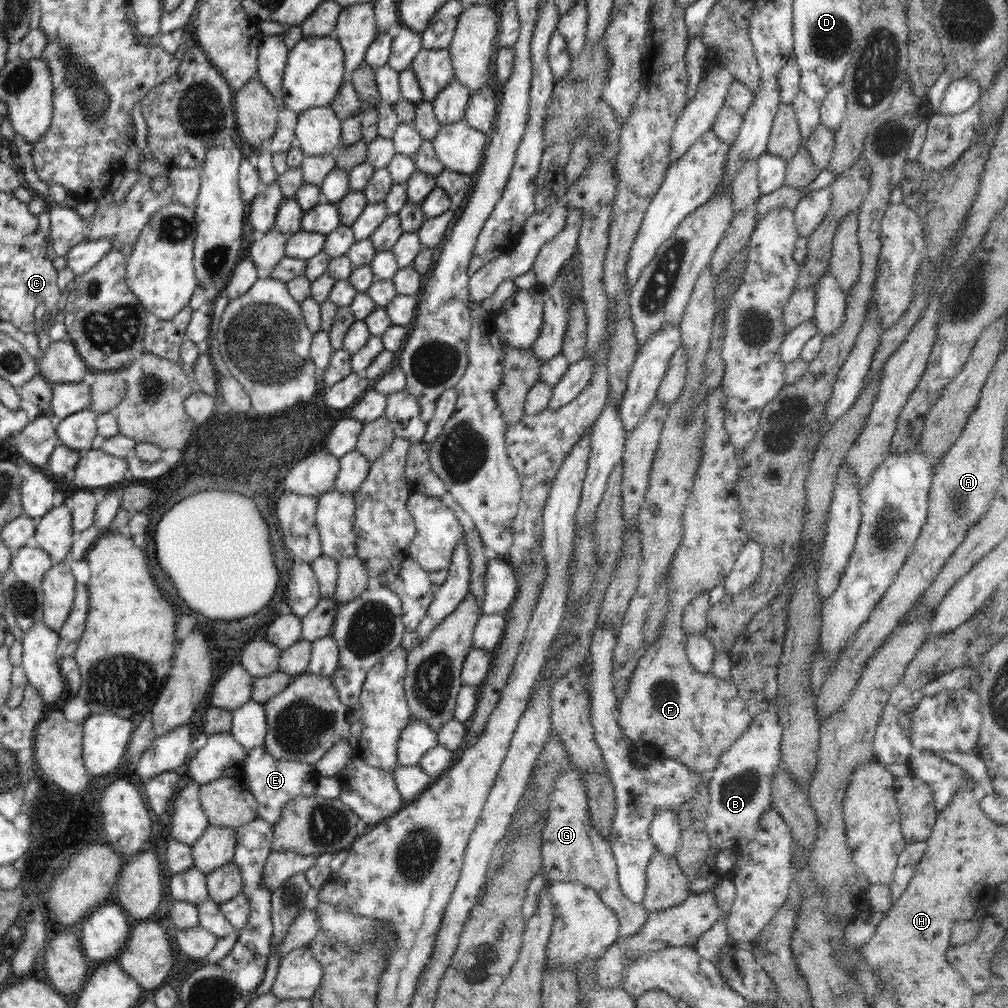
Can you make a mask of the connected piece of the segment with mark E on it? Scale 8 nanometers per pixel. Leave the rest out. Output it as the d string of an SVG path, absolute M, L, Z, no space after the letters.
M252 748L247 752L243 762L241 778L258 802L258 816L274 826L279 821L282 808L289 800L294 797L316 794L315 788L320 774L314 769L314 765L300 763L296 760L277 760L263 748Z

